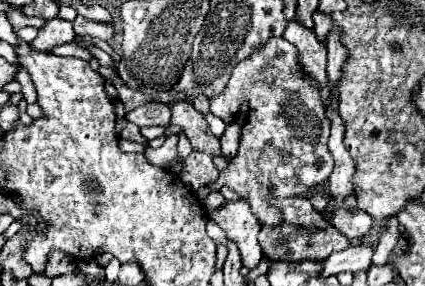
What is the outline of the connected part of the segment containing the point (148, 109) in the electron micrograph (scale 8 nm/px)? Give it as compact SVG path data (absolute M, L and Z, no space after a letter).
M149 102L149 104L143 104L143 106L135 108L125 118L129 122L137 124L139 128L143 128L143 126L163 126L163 128L167 128L171 124L171 108L169 108L169 104L163 104L163 102Z

